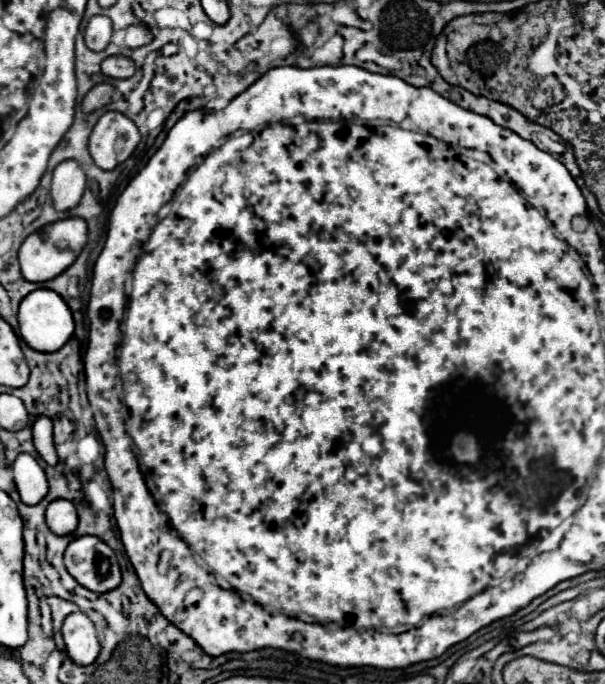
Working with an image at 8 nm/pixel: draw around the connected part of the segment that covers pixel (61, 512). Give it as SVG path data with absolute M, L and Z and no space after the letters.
M54 500L46 508L46 524L58 536L74 532L78 526L78 516L76 516L74 504L70 500Z

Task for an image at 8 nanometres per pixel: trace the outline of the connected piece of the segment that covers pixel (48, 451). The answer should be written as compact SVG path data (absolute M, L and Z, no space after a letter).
M38 418L34 422L34 446L40 454L40 458L48 464L48 466L56 466L58 464L58 454L56 454L56 446L54 446L54 432L46 430L52 428L48 418Z

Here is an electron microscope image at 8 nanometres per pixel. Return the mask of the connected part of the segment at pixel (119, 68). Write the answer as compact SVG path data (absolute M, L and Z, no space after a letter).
M110 56L110 58L106 58L106 60L102 62L100 68L102 68L102 74L104 74L104 76L120 78L120 80L132 78L134 72L136 72L134 62L132 62L130 58L126 58L126 56Z

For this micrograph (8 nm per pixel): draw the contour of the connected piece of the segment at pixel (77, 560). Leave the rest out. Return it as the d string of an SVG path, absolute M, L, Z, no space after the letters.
M96 536L74 538L64 552L66 570L92 592L110 592L120 584L114 550Z

